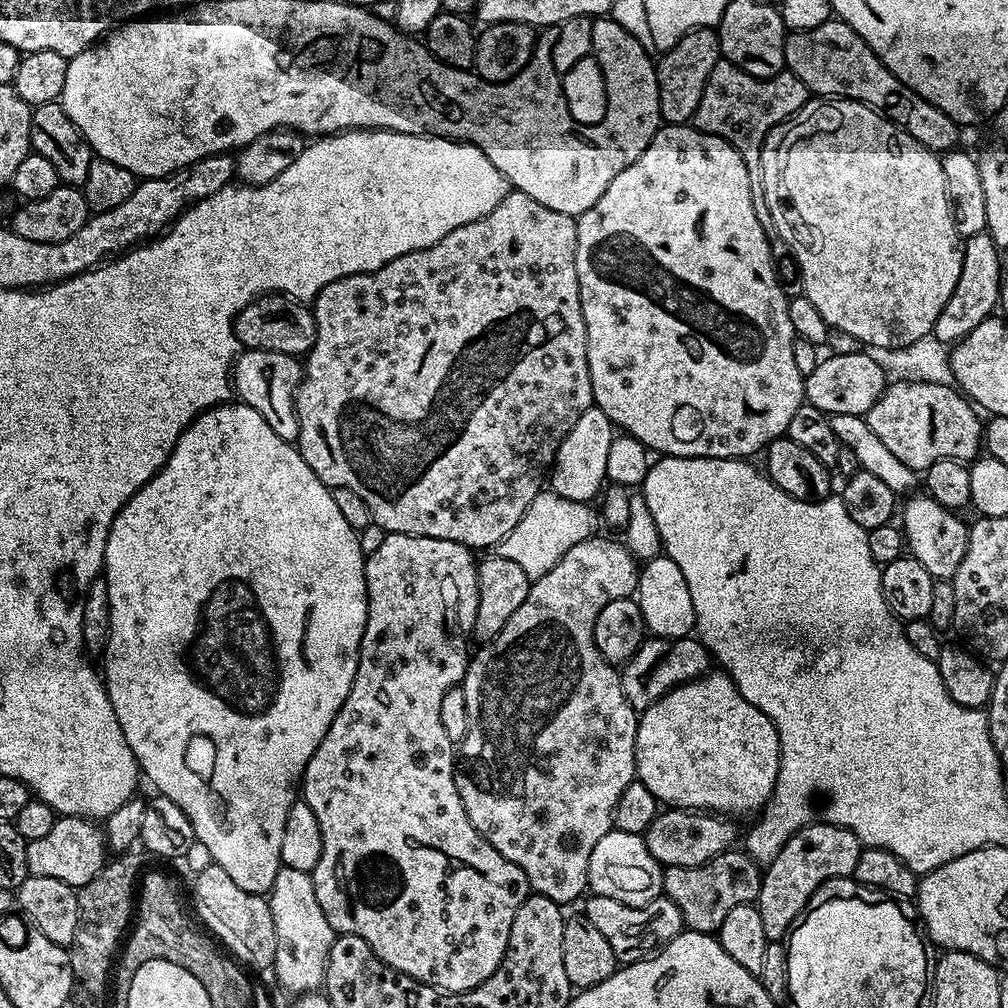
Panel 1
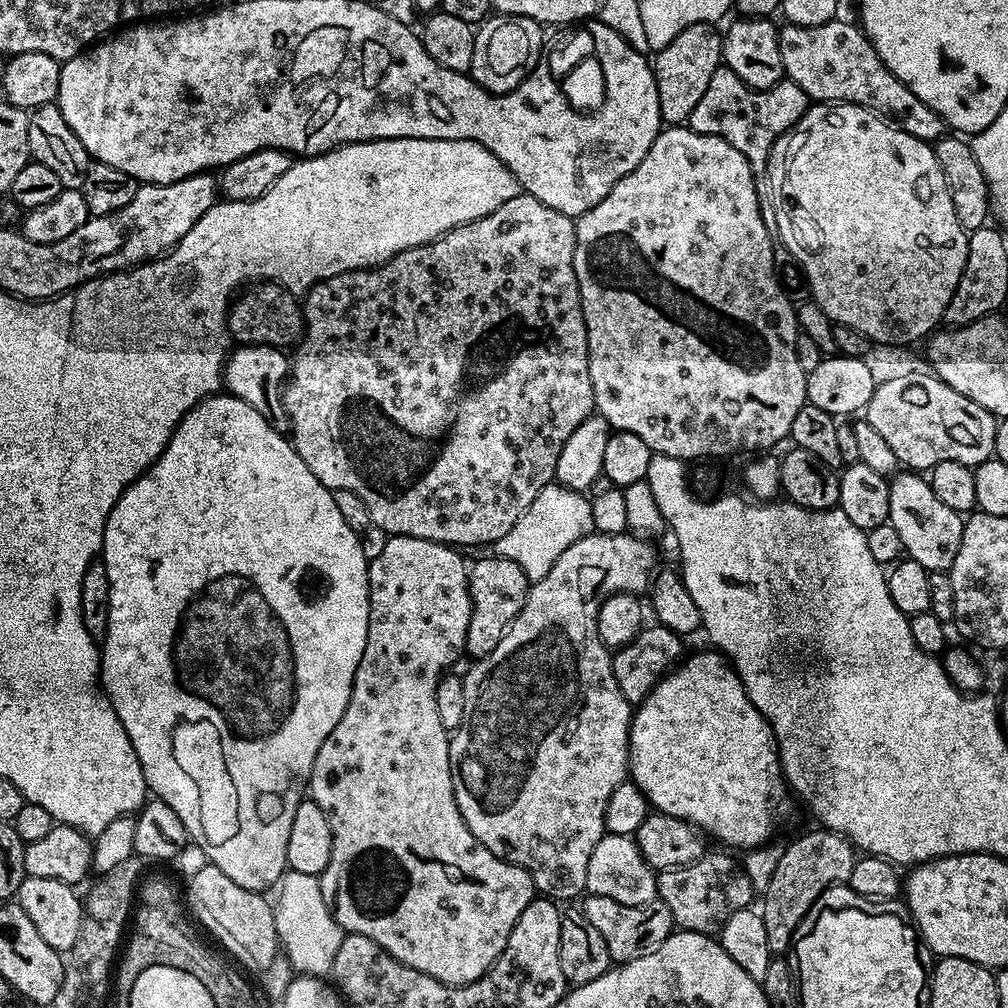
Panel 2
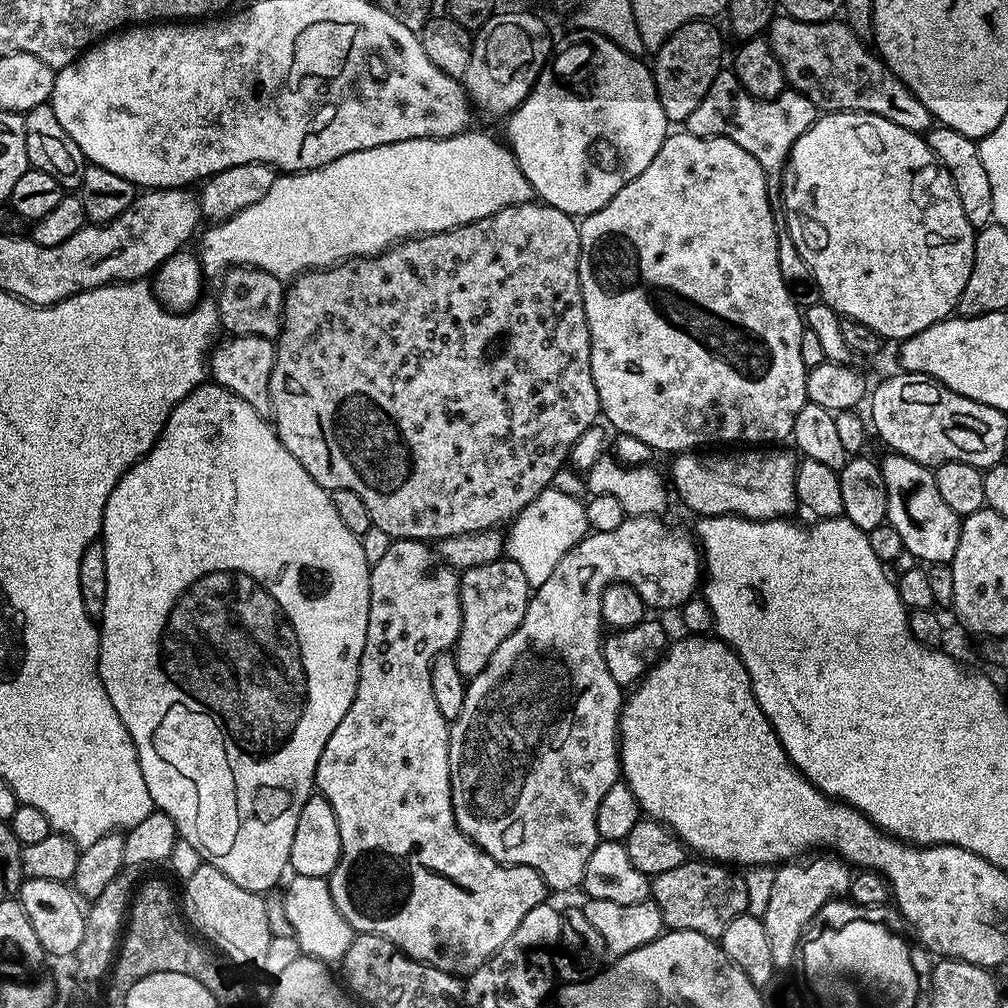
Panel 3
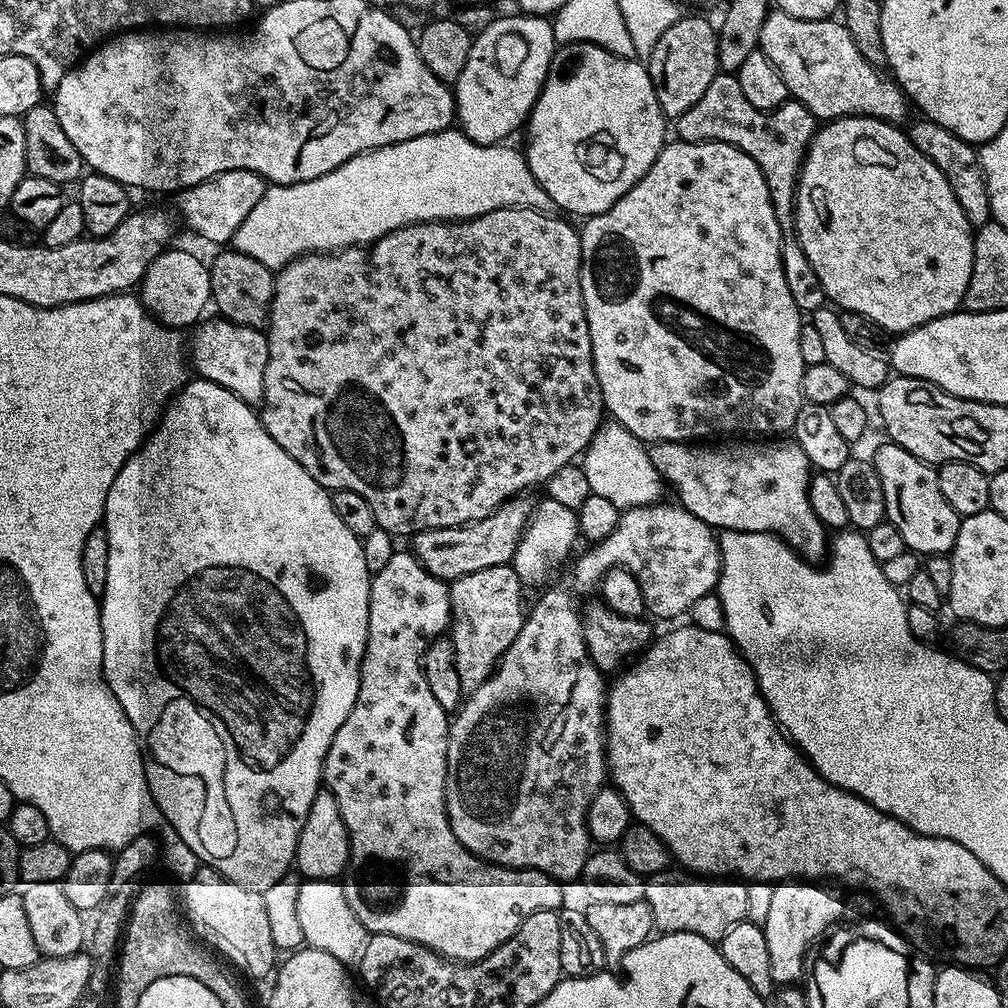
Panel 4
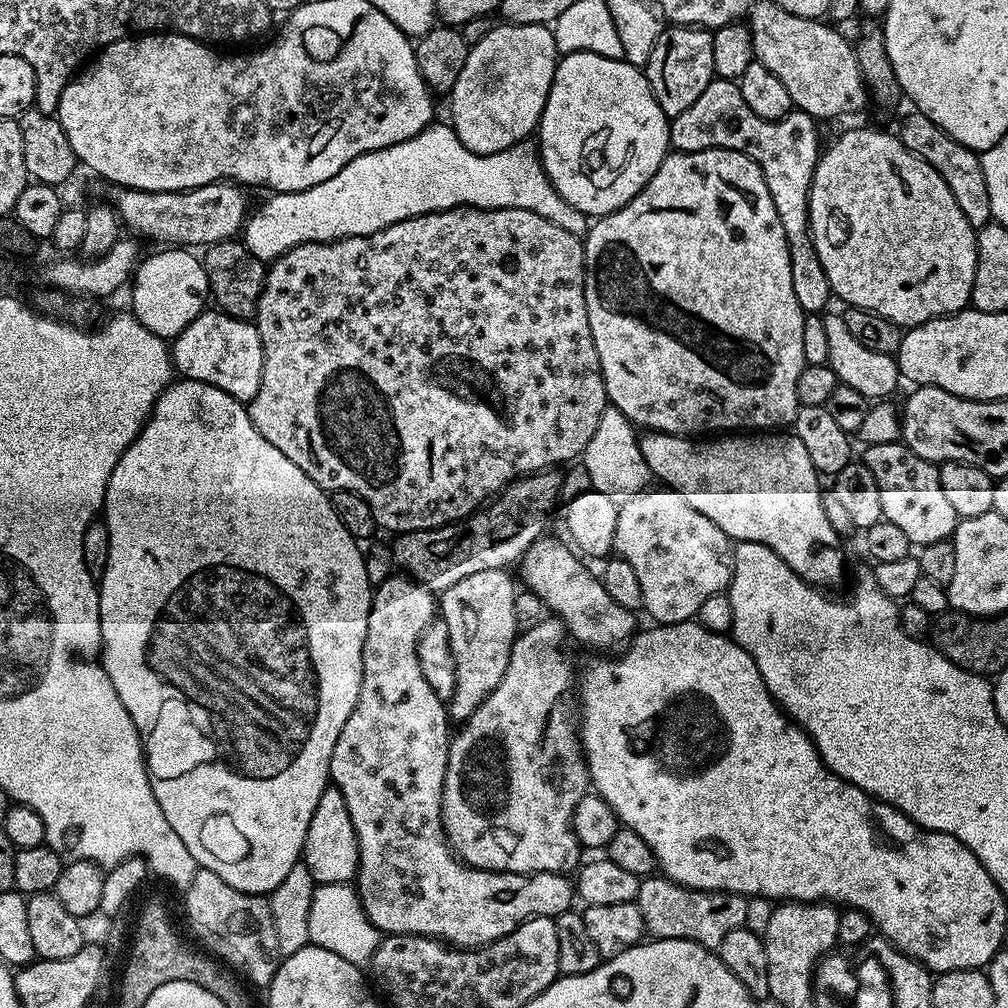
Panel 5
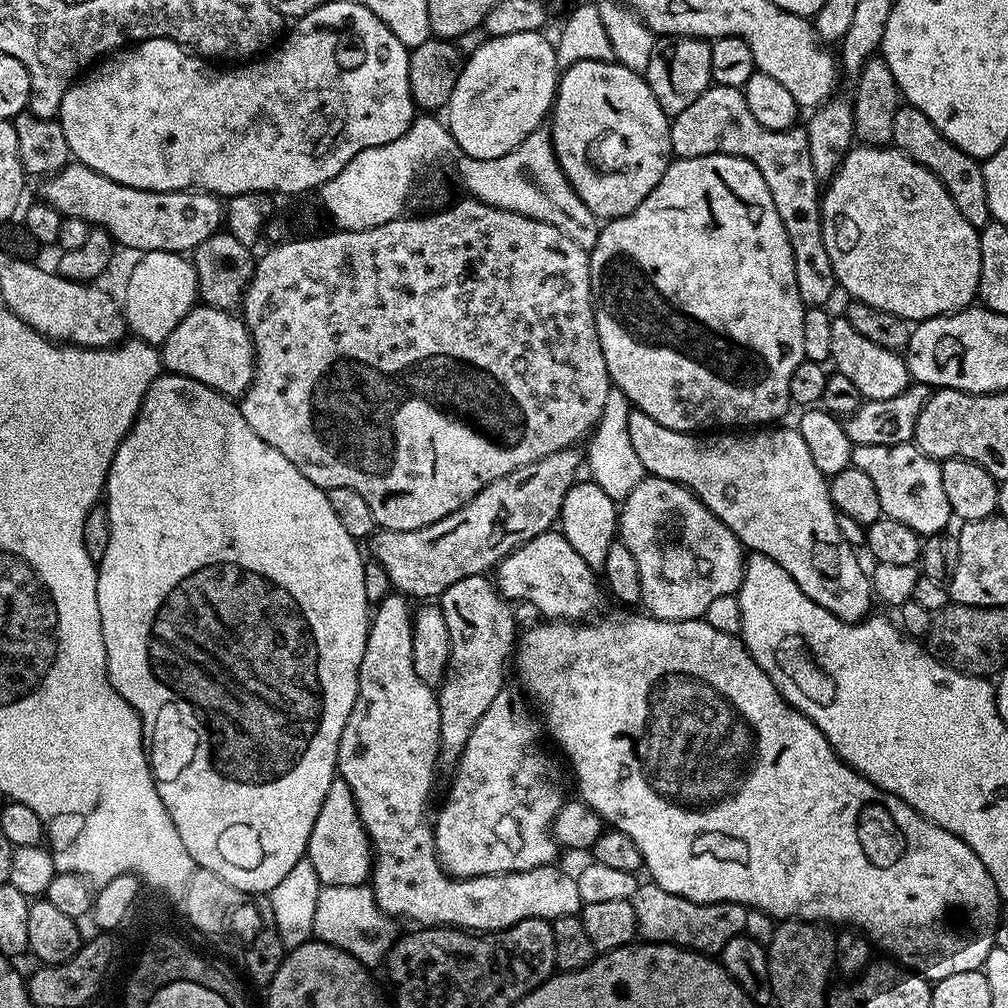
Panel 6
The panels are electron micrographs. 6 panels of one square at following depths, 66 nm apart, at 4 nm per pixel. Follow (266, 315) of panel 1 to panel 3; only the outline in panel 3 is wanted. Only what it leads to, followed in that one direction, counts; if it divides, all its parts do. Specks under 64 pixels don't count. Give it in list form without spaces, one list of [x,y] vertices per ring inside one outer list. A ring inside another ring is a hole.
[[[237,266],[223,273],[220,282],[216,309],[221,329],[234,336],[261,336],[275,341],[284,325],[285,281],[261,268]]]

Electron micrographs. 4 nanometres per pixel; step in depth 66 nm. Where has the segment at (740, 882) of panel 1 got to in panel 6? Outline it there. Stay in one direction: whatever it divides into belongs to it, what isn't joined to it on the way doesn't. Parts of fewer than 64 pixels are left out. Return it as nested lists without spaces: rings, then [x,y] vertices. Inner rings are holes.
[[[651,882],[641,883],[631,902],[634,906],[636,930],[641,941],[659,946],[686,948],[709,958],[722,951],[726,942],[730,942],[730,938],[744,935],[746,914],[749,911],[744,905],[734,902],[690,902],[678,894],[670,894],[670,890],[662,890],[662,886]]]

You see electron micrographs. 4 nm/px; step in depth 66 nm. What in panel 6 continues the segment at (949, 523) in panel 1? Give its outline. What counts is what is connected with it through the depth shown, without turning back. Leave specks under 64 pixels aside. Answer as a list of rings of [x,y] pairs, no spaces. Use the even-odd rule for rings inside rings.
[[[915,443],[895,444],[894,446],[862,446],[855,445],[852,450],[851,467],[863,470],[874,482],[878,490],[878,502],[882,502],[882,513],[889,520],[902,522],[902,526],[910,526],[920,537],[927,538],[936,532],[945,531],[954,517],[950,502],[946,502],[946,490],[942,487],[942,470],[940,464],[926,455]]]

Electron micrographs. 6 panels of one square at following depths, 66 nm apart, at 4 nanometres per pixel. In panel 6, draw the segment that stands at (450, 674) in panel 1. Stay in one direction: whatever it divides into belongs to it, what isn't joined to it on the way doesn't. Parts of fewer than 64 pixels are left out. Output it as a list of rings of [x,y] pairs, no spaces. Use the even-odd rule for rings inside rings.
[[[389,594],[384,597],[383,600],[380,601],[379,604],[375,605],[374,611],[370,616],[370,623],[368,625],[368,637],[366,638],[366,650],[362,654],[362,662],[360,663],[360,669],[358,670],[358,694],[354,698],[354,706],[350,710],[350,718],[346,718],[346,726],[342,730],[342,738],[338,742],[338,758],[336,759],[336,771],[338,773],[339,779],[344,780],[346,782],[346,786],[350,786],[352,788],[352,797],[354,798],[354,802],[358,806],[358,814],[362,818],[362,826],[365,830],[368,831],[368,840],[372,843],[373,850],[373,858],[372,858],[372,874],[370,877],[370,887],[372,889],[372,893],[374,894],[374,898],[376,899],[377,906],[386,913],[390,918],[401,918],[400,916],[405,916],[408,920],[413,920],[413,925],[416,926],[443,926],[445,928],[458,928],[466,932],[475,932],[477,934],[483,934],[486,932],[500,932],[503,928],[509,928],[510,926],[514,926],[518,922],[522,922],[523,920],[546,920],[553,921],[558,918],[562,918],[563,916],[575,916],[579,913],[582,907],[582,901],[580,899],[580,895],[578,894],[578,882],[576,881],[575,875],[570,871],[563,872],[562,869],[556,868],[557,866],[553,866],[552,864],[547,864],[546,866],[542,866],[541,868],[535,868],[534,870],[526,870],[525,872],[507,872],[506,874],[498,874],[497,876],[475,876],[474,878],[470,878],[469,880],[458,880],[455,876],[448,875],[447,872],[444,871],[440,866],[439,860],[436,859],[436,833],[434,831],[433,821],[430,819],[430,812],[428,816],[428,799],[432,796],[432,787],[436,784],[436,772],[438,773],[438,765],[440,763],[440,723],[438,722],[438,702],[436,701],[437,693],[430,686],[426,686],[426,682],[422,682],[422,678],[418,678],[418,674],[414,674],[414,662],[412,661],[412,655],[414,654],[414,638],[412,637],[412,614],[414,611],[413,605],[411,604],[409,597],[403,594]]]

